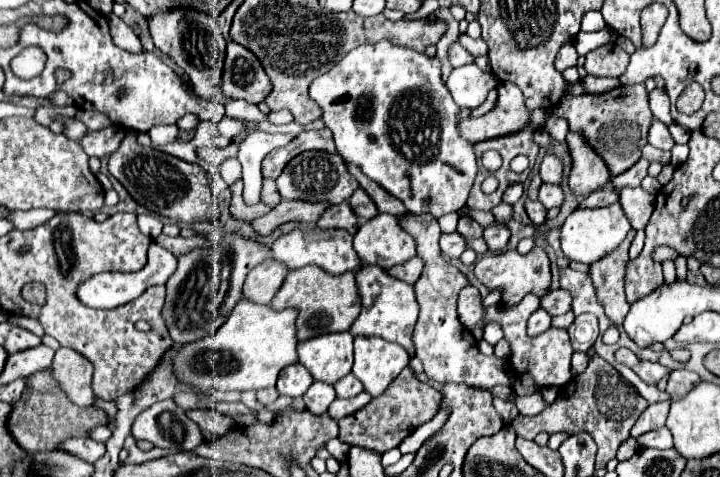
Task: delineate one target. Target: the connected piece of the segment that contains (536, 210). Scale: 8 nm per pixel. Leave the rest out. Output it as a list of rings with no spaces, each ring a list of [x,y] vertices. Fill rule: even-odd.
[[[526,200],[524,208],[526,208],[526,214],[534,226],[540,226],[546,222],[546,208],[538,200]]]

